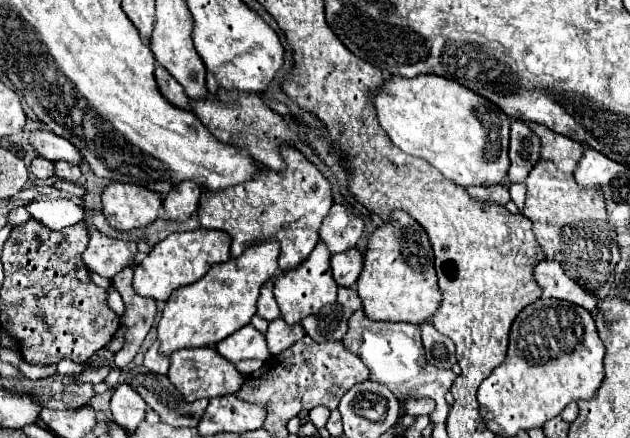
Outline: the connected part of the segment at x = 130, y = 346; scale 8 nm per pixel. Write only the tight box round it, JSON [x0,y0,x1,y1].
[112,268,156,368]

